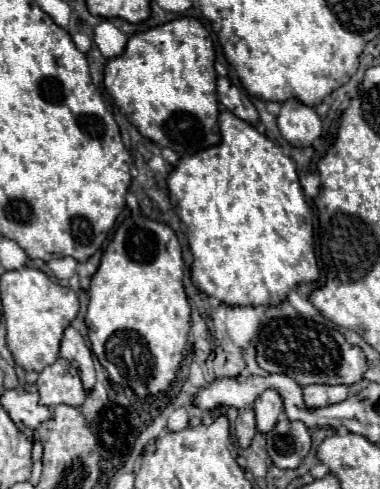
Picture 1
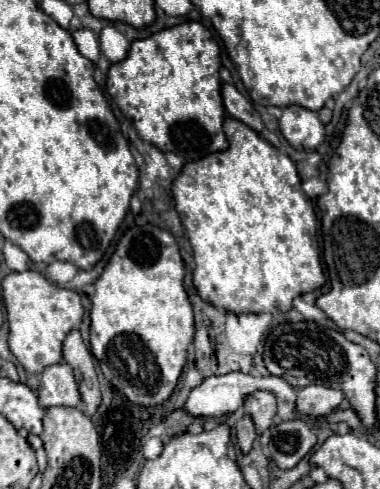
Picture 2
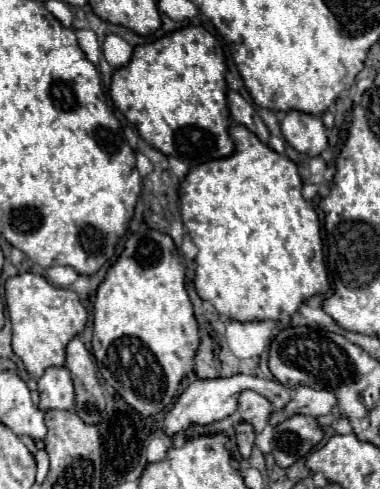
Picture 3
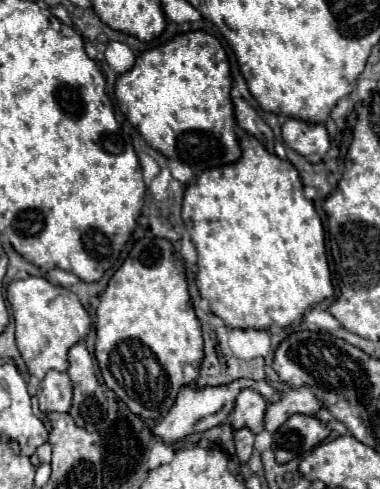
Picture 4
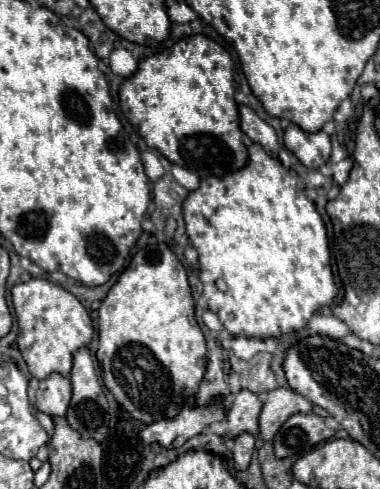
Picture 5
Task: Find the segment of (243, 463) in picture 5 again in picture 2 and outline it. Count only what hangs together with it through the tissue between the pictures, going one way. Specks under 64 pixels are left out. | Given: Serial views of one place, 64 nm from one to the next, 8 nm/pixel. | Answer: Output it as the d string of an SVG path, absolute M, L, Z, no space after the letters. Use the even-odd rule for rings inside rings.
M242 416L236 424L236 438L238 438L238 446L244 454L250 452L252 442L256 438L256 430L254 430L254 422L250 416Z

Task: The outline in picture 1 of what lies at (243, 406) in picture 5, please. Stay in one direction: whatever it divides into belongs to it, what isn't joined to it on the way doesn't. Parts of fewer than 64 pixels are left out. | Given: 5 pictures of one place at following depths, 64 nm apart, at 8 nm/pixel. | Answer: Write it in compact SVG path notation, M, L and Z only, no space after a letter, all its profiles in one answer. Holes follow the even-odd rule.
M266 390L262 392L256 402L252 404L252 410L256 414L256 428L266 434L274 428L282 414L282 398L276 390Z

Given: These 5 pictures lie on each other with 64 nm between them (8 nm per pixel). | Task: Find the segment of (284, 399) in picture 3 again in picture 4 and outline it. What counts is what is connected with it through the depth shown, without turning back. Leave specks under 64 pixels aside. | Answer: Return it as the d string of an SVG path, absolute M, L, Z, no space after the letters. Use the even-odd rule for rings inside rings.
M236 380L236 382L232 382L232 384L228 384L228 386L216 386L216 388L196 388L194 384L192 386L186 386L182 392L180 392L180 396L178 396L178 400L176 400L176 404L174 404L174 408L152 428L152 434L154 436L158 436L158 438L162 438L166 444L176 444L178 440L182 440L182 438L186 438L188 434L194 434L194 432L204 432L204 430L210 430L210 428L214 428L214 426L218 426L218 424L222 424L226 418L228 418L228 414L232 412L232 408L234 408L234 400L236 400L236 396L238 396L238 392L242 390L242 388L254 388L254 390L258 390L268 402L274 402L274 400L278 400L280 398L280 392L276 392L268 382L254 382L254 380Z

